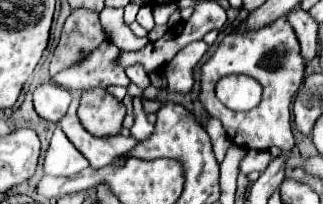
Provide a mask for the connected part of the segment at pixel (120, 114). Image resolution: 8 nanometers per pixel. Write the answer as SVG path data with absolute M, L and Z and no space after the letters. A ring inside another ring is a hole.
M91 88L81 92L77 116L89 134L99 138L117 136L123 128L125 104L103 88Z

